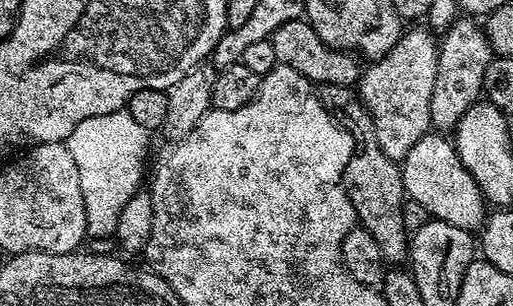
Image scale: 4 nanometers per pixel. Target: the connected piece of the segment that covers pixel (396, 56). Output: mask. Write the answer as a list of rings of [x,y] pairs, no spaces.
[[[424,25],[409,27],[412,28],[401,34],[398,45],[390,53],[369,62],[361,70],[358,80],[358,99],[370,120],[371,138],[378,141],[386,157],[397,161],[403,161],[412,146],[429,134],[432,127],[430,97],[440,60],[437,36]]]

